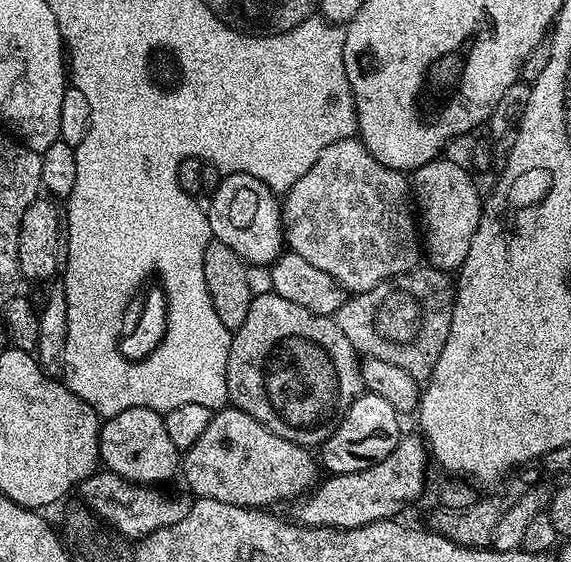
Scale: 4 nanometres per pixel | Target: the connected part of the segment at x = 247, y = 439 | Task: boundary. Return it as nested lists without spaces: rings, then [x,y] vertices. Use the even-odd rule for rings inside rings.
[[[223,408],[212,413],[201,440],[182,455],[181,478],[182,474],[196,499],[271,508],[274,502],[302,499],[316,485],[321,470],[308,447],[277,436],[245,412]]]

